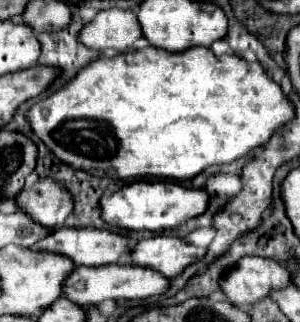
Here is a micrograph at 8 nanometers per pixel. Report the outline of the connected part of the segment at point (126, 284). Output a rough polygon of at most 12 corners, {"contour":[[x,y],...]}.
{"contour":[[134,264],[78,266],[64,296],[80,306],[146,300],[170,280]]}

